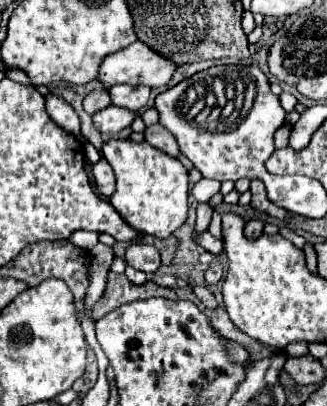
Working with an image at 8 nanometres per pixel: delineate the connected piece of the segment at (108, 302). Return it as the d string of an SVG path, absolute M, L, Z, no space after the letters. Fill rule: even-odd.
M107 273L107 287L103 291L103 295L99 297L99 301L93 305L93 311L89 313L89 317L93 321L97 321L99 317L107 315L109 311L117 309L119 305L137 301L137 299L149 299L149 297L163 297L163 299L171 299L177 301L177 295L173 289L161 287L155 281L147 281L143 285L133 285L125 273Z

